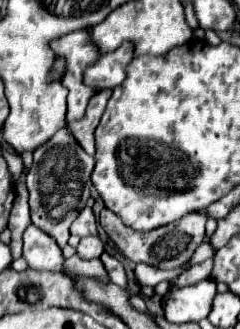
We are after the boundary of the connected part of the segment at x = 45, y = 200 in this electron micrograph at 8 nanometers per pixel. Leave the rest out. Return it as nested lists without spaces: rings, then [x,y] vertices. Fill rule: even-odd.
[[[59,130],[49,142],[39,146],[39,150],[33,152],[33,166],[27,172],[27,190],[29,190],[29,208],[31,208],[31,222],[49,234],[57,246],[65,246],[69,238],[69,226],[77,218],[77,210],[83,208],[89,200],[91,192],[91,170],[95,166],[95,158],[79,150],[71,138],[67,138],[67,130]],[[69,176],[69,182],[65,178]],[[73,176],[77,176],[77,184],[73,182]]]

